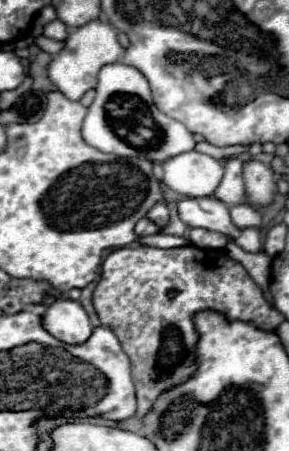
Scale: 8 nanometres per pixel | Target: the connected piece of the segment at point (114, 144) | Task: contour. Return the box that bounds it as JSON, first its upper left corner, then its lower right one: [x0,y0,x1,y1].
[82,63,196,163]

